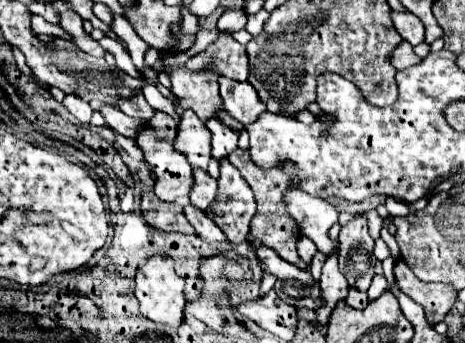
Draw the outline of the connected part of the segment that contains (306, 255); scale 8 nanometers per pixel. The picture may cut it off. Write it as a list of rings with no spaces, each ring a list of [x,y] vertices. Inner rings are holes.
[[[299,237],[299,243],[297,243],[297,251],[299,251],[299,257],[305,261],[305,263],[311,263],[311,257],[317,253],[317,247],[315,243],[309,239],[309,237]]]

